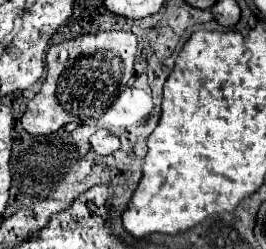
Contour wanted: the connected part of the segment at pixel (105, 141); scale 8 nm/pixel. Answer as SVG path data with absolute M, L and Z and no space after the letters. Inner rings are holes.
M98 130L92 138L90 138L90 144L92 144L92 150L100 156L106 156L106 154L112 154L120 148L120 140L110 134L108 130Z

